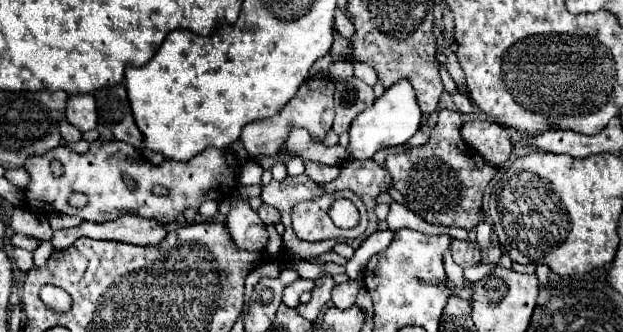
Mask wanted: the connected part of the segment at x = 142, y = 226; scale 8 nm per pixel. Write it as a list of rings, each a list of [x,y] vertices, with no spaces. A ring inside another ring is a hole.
[[[119,215],[113,221],[91,223],[83,221],[77,227],[55,231],[51,237],[53,249],[65,249],[73,239],[91,237],[91,239],[109,239],[133,245],[159,245],[167,235],[165,225],[157,225],[151,219],[141,219],[139,215]]]

